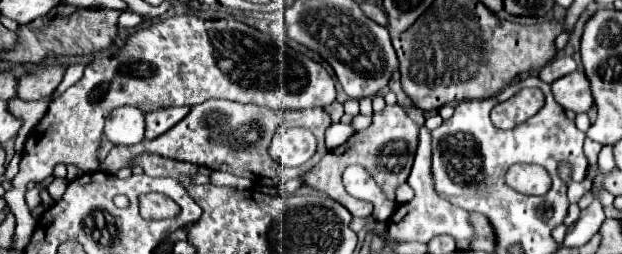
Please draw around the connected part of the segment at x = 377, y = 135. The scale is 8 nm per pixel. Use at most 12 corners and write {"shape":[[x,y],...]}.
{"shape":[[395,104],[329,150],[305,184],[353,216],[373,206],[343,186],[363,166],[389,200],[407,182],[419,126]]}

